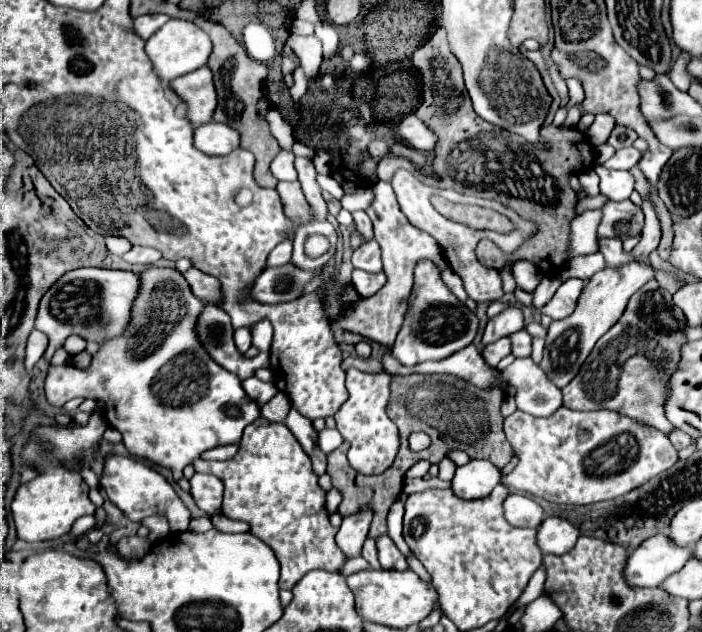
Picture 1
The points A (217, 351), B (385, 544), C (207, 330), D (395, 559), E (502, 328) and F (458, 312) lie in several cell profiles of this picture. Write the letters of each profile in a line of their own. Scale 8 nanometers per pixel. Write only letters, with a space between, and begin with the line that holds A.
A C
B D
E
F

